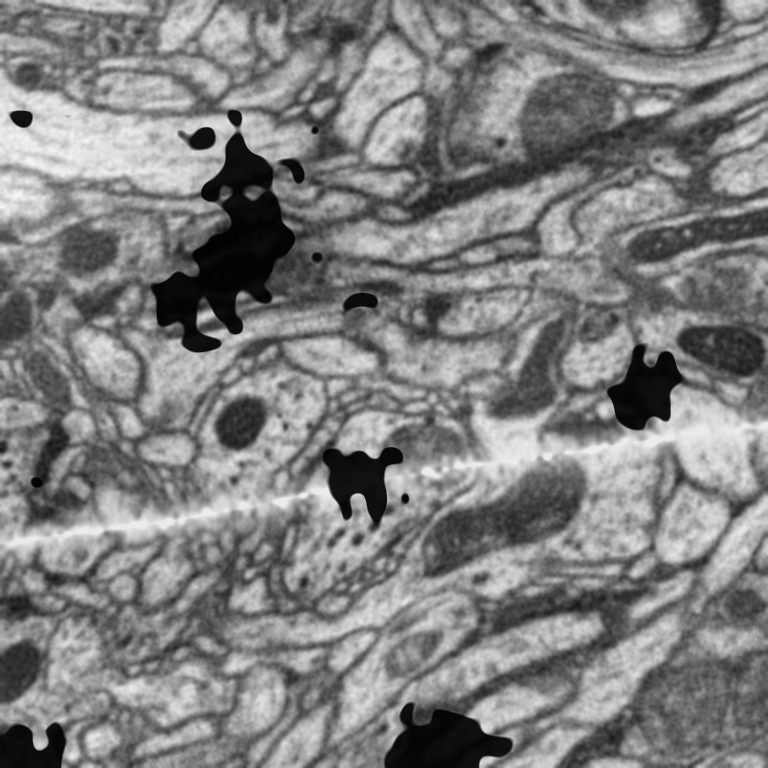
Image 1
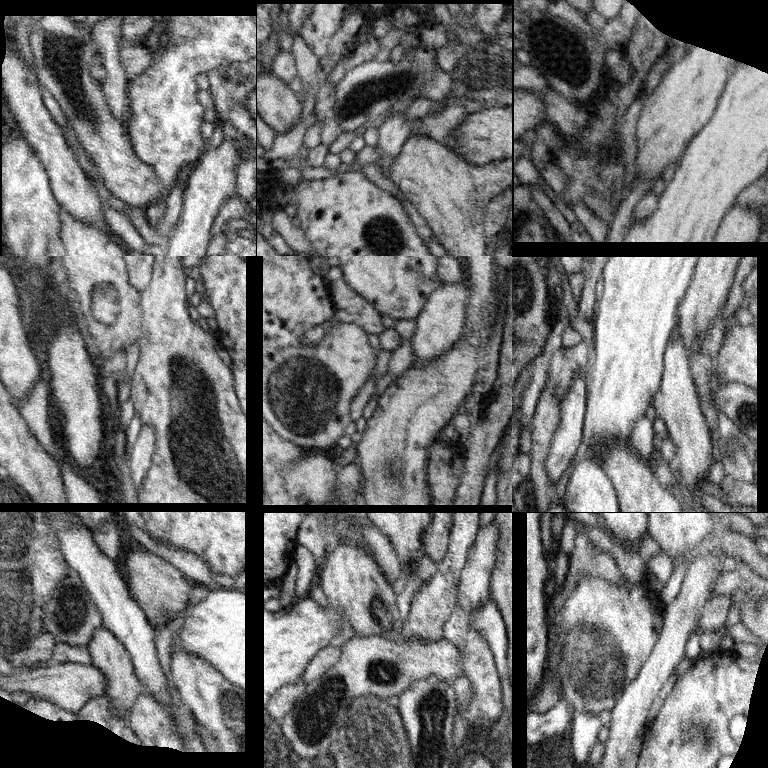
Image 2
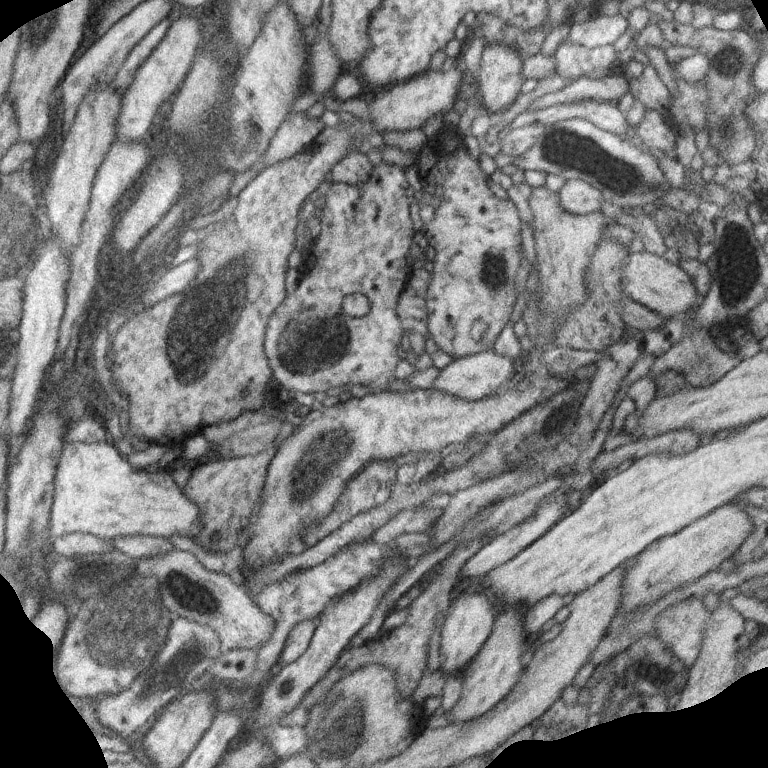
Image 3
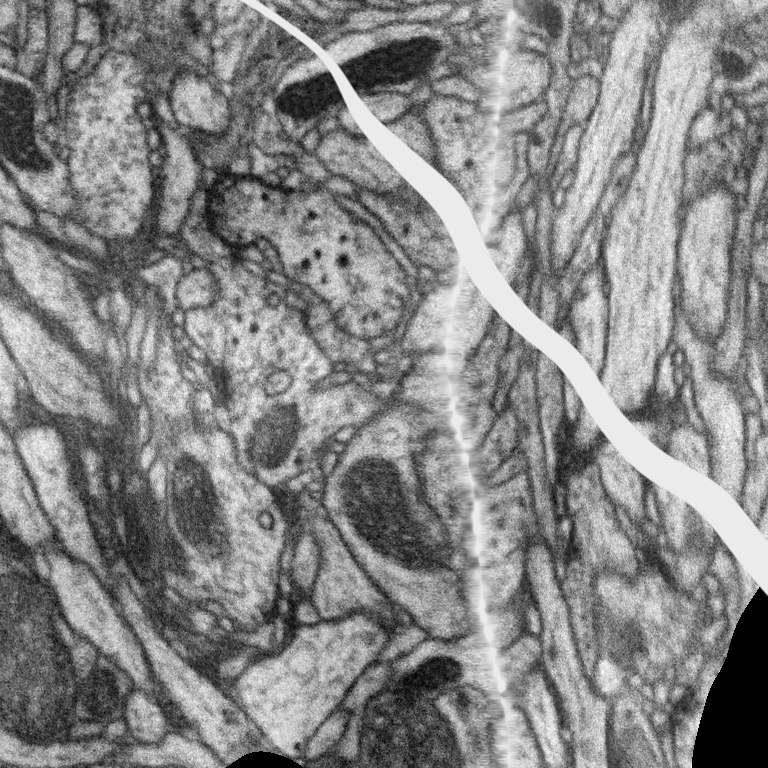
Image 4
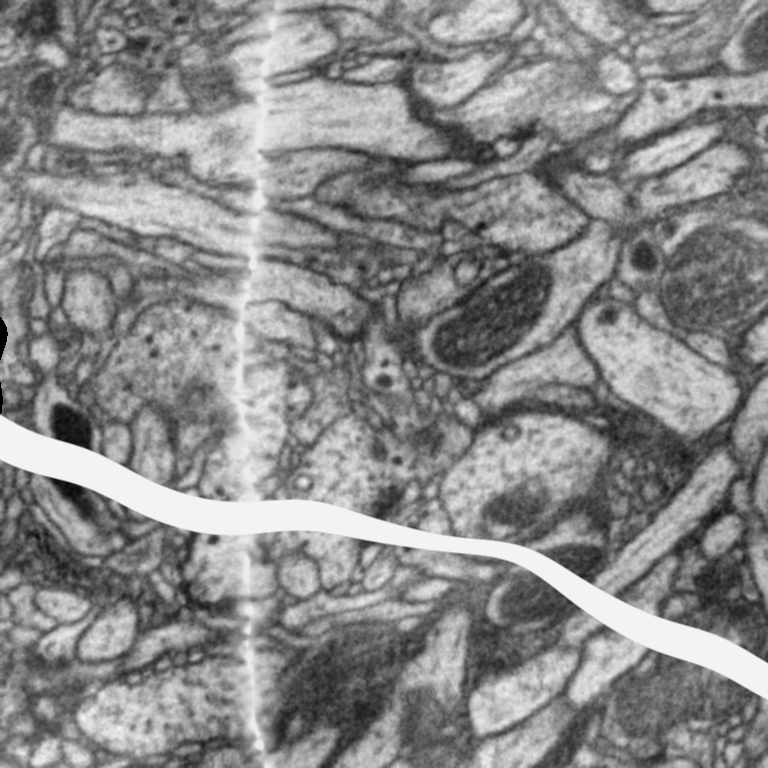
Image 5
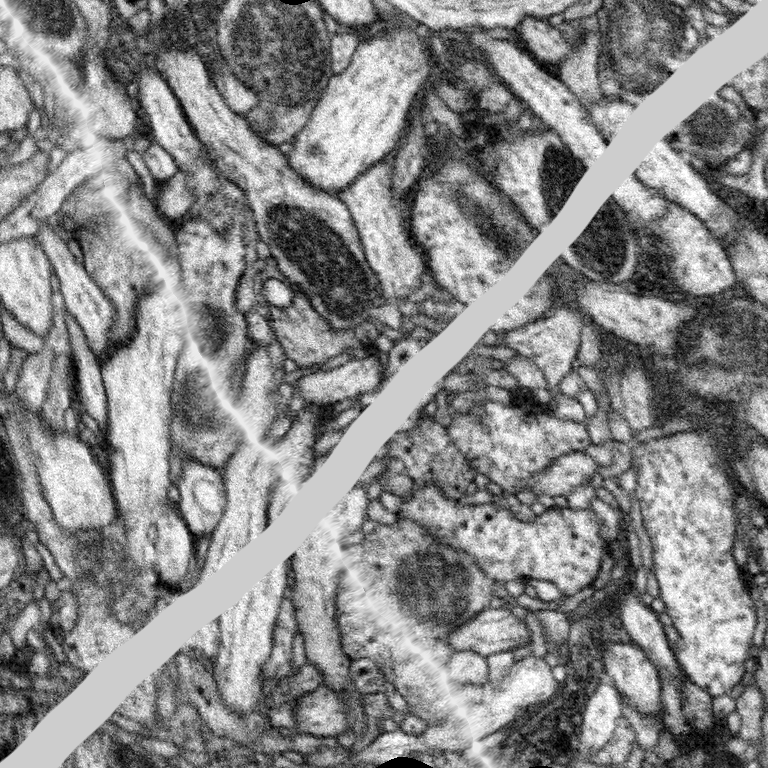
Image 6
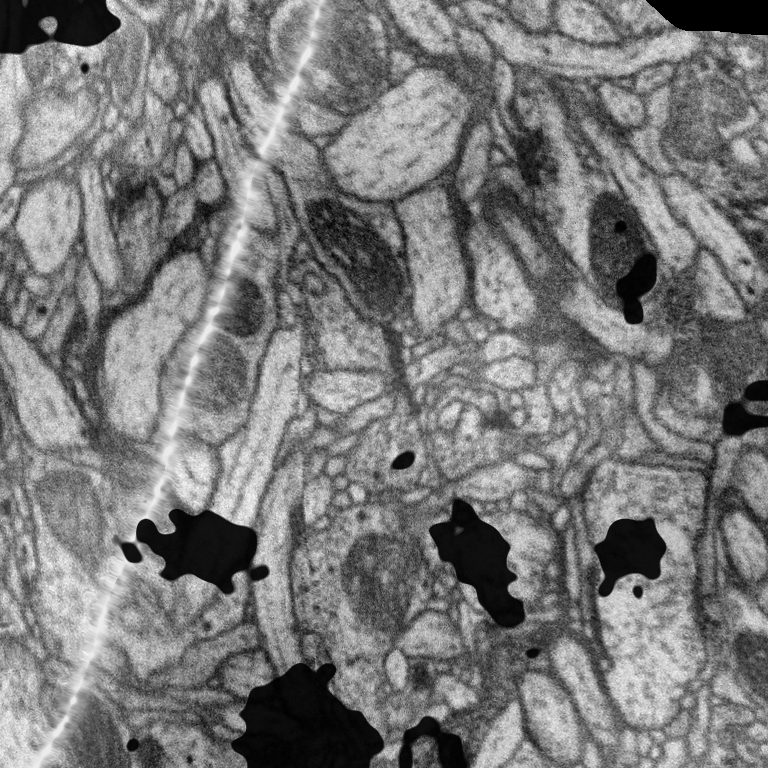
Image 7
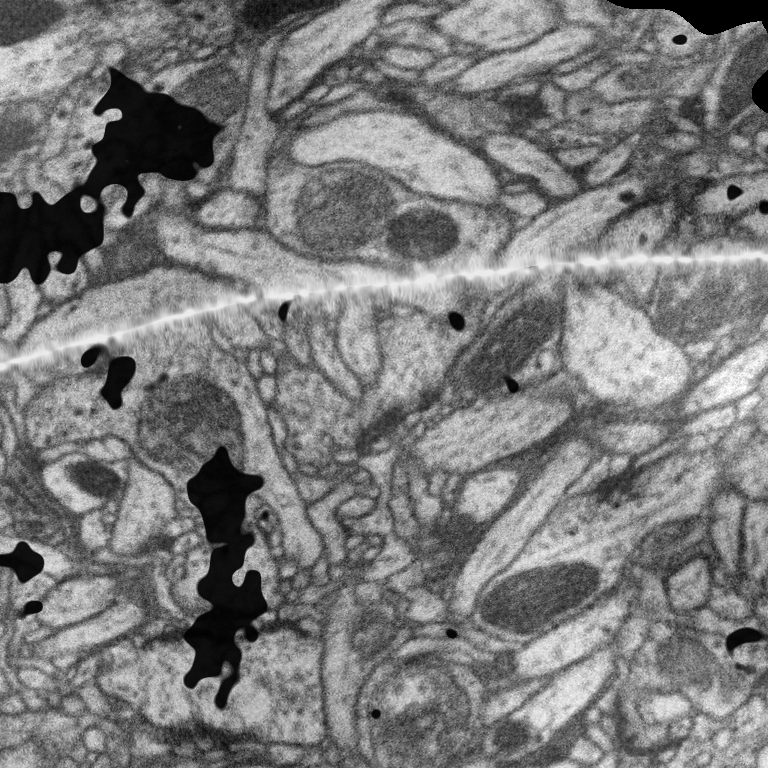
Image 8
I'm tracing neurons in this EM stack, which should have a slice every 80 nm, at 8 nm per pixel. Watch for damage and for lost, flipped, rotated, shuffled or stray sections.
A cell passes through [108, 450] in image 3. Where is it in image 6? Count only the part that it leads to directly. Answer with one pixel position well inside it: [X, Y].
[358, 119]

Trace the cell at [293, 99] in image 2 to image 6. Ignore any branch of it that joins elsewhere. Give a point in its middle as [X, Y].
[630, 667]

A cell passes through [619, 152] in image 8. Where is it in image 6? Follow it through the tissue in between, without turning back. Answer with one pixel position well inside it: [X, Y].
[162, 164]

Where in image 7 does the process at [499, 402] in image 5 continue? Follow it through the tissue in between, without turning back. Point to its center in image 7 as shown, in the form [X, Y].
[442, 285]

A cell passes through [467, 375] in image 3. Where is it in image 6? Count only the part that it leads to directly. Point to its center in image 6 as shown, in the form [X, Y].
[346, 513]

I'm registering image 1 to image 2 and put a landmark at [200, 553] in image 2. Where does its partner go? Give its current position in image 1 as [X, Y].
[644, 487]

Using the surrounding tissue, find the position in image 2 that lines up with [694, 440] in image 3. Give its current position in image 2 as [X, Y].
[652, 204]

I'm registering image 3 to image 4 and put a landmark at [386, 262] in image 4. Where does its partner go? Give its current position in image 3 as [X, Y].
[499, 298]

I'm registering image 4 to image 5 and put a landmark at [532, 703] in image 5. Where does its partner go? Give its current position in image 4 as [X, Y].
[42, 489]

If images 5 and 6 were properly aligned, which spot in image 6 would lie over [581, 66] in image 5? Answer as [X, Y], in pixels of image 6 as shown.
[79, 191]

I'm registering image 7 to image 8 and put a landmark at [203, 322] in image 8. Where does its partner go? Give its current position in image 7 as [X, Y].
[305, 546]

